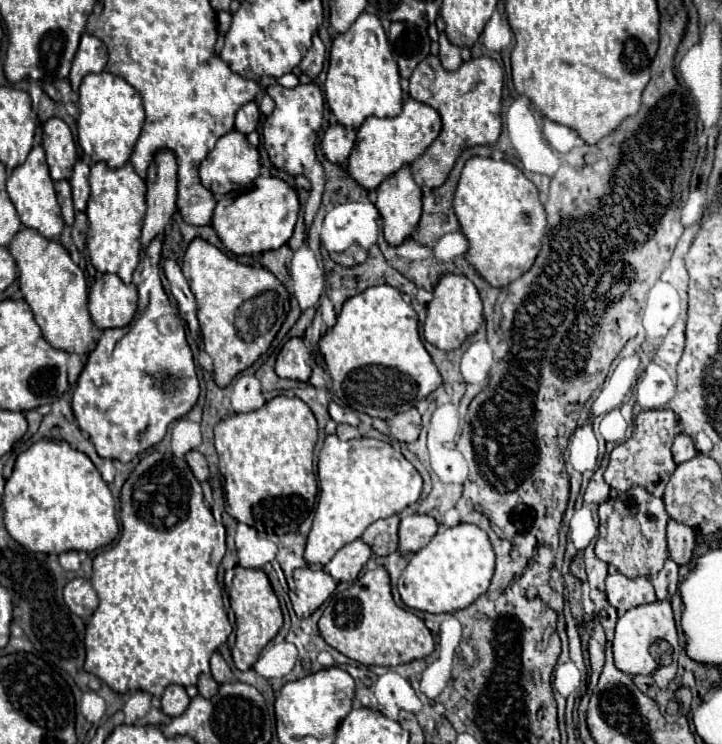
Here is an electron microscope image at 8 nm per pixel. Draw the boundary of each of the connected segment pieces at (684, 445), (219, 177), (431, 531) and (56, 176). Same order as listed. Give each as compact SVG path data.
M679 433L673 441L673 459L675 463L683 463L683 461L689 461L697 455L697 449L693 445L693 439L685 433Z
M233 129L233 131L225 133L223 137L219 137L215 149L209 151L205 161L201 163L199 175L201 175L201 183L217 197L221 197L229 191L245 189L259 177L259 151L249 145L249 141L243 133Z
M411 515L403 517L399 525L399 549L407 553L415 553L423 549L433 535L437 533L437 521L431 515Z
M53 117L43 125L43 149L47 153L47 163L53 181L71 179L73 165L77 161L77 147L73 133L65 121Z

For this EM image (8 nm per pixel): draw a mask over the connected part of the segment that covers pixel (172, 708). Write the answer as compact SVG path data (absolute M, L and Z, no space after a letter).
M169 685L161 697L161 711L169 717L181 715L189 705L189 695L181 685Z

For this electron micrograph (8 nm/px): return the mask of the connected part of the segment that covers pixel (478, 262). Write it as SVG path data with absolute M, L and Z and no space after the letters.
M471 157L461 171L453 209L469 241L467 261L493 287L507 285L535 263L547 227L545 209L539 201L537 187L513 163Z

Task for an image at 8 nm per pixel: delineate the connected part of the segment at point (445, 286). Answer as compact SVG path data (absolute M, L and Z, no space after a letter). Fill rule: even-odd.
M443 273L443 277L439 277L439 283L433 289L433 299L427 305L427 319L423 325L425 339L439 349L451 351L461 347L469 335L477 333L481 323L483 323L483 305L473 281L469 281L465 275Z

